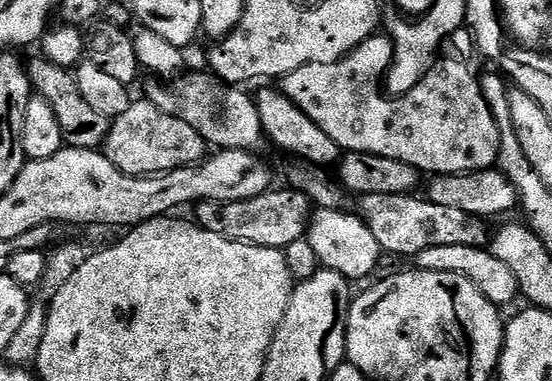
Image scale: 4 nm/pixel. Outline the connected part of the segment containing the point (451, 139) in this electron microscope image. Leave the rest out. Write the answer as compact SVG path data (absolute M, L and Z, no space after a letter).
M466 27L458 29L444 42L438 60L422 82L412 92L393 98L384 92L384 78L394 59L394 44L385 35L375 35L336 63L305 65L292 71L281 78L280 88L292 103L296 103L296 107L300 107L300 111L304 111L304 115L308 115L308 119L312 119L312 123L336 139L339 150L400 159L400 163L408 163L426 175L478 173L497 166L501 131L498 118L482 94L482 81L474 57L476 42L473 33Z

